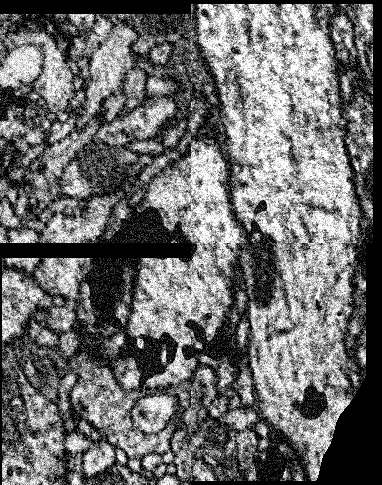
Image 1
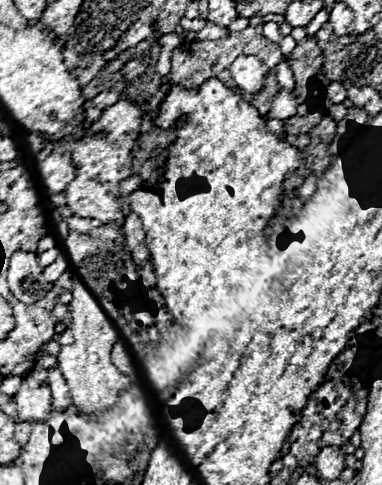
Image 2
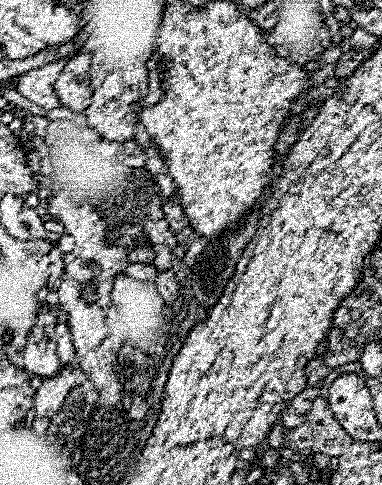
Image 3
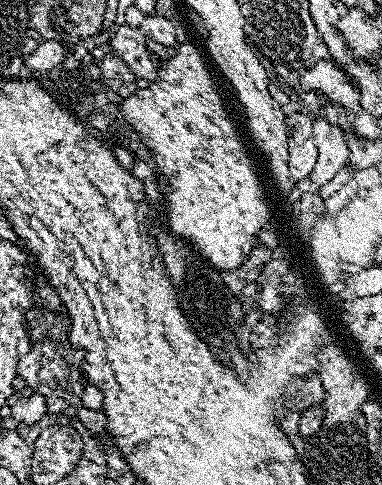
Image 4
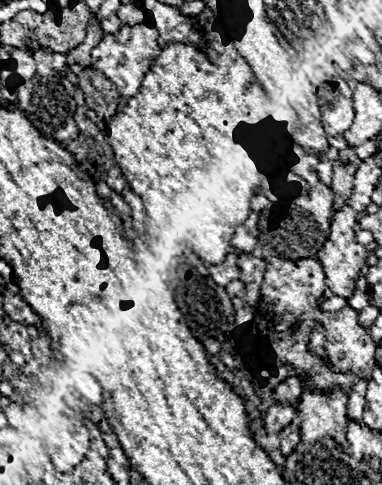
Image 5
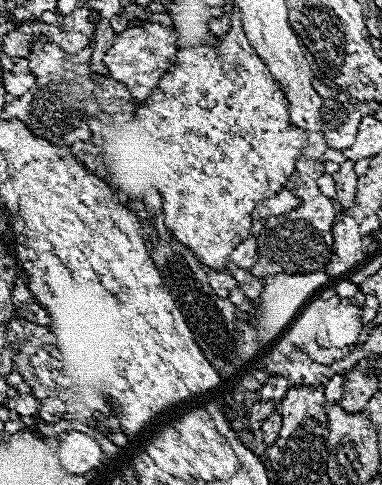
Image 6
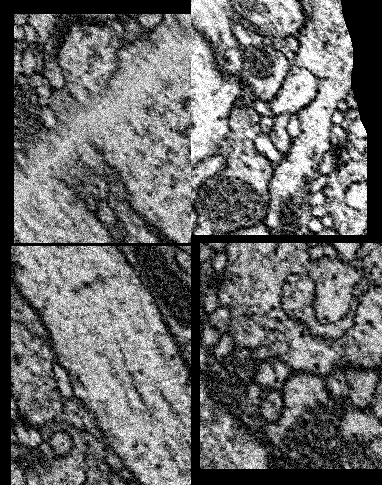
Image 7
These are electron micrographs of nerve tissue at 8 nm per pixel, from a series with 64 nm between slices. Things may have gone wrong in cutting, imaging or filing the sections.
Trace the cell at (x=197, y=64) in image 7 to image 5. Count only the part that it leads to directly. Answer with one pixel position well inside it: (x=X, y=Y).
(x=193, y=144)

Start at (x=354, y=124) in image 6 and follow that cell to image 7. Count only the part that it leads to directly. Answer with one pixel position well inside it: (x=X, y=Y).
(x=265, y=68)

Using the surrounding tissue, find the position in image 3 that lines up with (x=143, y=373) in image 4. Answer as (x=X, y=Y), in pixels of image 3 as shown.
(x=272, y=330)

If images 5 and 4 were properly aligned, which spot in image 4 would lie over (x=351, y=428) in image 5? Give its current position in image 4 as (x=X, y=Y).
(x=373, y=415)

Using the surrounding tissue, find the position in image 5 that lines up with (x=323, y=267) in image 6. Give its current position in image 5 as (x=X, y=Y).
(x=315, y=251)

